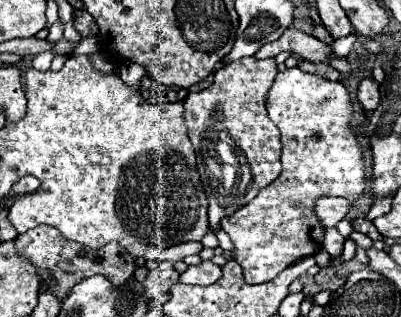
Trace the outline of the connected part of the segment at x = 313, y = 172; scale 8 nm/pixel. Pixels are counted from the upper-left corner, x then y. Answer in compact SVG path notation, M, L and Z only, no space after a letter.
M298 67L286 69L274 79L266 109L268 117L280 129L284 145L280 179L264 187L248 205L232 213L232 217L220 221L234 243L234 259L240 263L246 283L270 281L298 259L320 249L324 227L314 215L316 197L338 195L356 201L366 193L362 149L354 139L354 131L348 127L352 105L344 85L304 73Z

